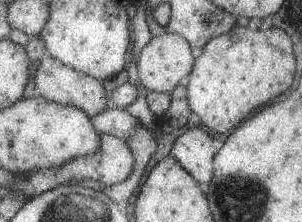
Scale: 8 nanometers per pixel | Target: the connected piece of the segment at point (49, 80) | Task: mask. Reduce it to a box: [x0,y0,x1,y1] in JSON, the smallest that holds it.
[35,54,111,119]

